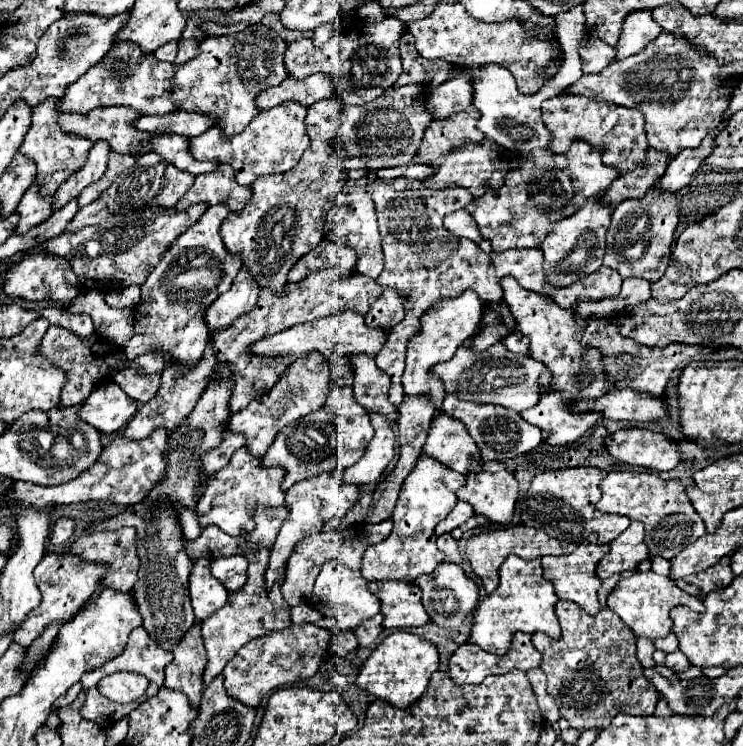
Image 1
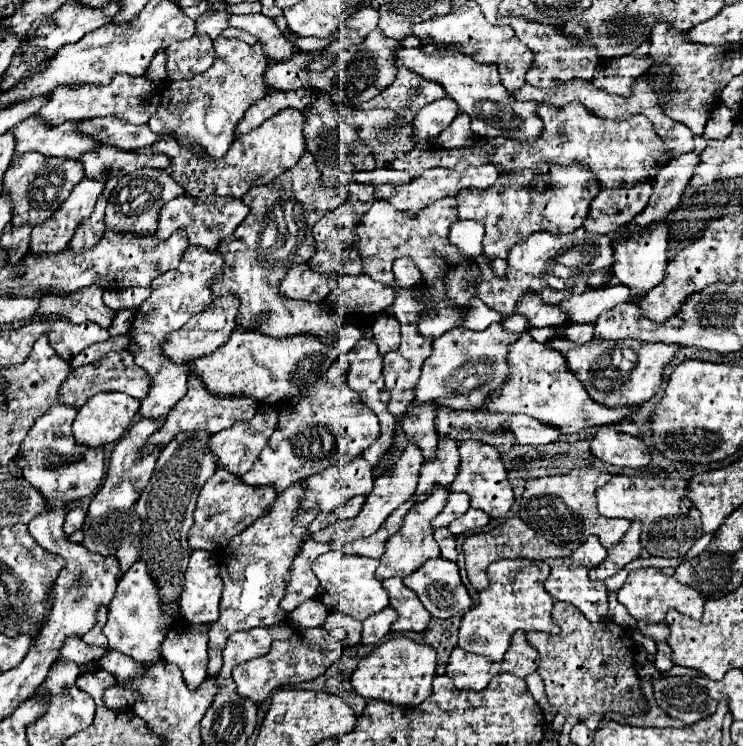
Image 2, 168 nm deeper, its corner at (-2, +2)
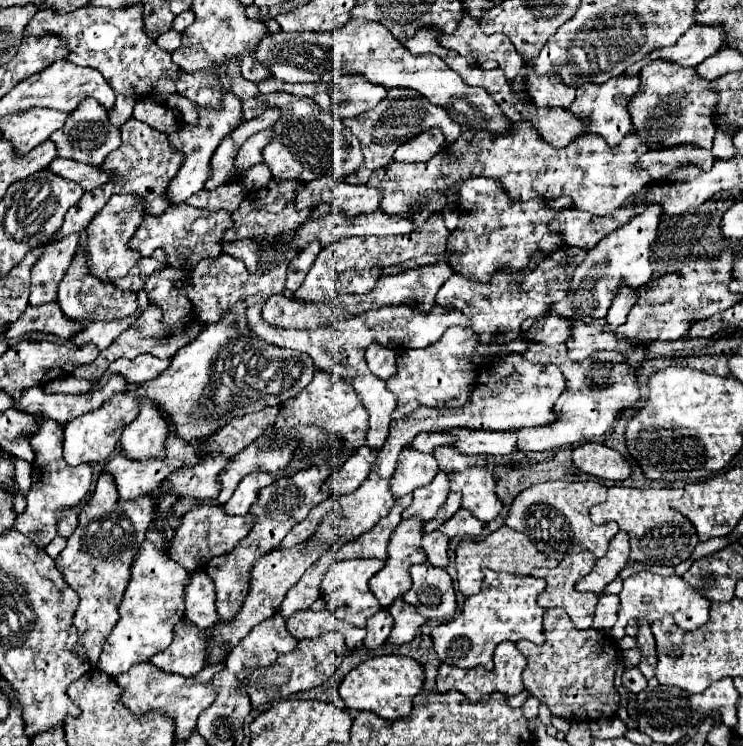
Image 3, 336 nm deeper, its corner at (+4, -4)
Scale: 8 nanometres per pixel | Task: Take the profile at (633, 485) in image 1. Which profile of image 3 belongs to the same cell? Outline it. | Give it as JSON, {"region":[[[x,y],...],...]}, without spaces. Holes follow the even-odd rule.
{"region":[[[613,486],[607,490],[607,500],[591,508],[591,520],[595,524],[605,524],[615,520],[623,532],[629,534],[631,554],[629,562],[641,562],[647,566],[677,566],[687,560],[699,538],[695,534],[695,526],[669,506],[675,490],[655,490],[655,488],[619,488]]]}

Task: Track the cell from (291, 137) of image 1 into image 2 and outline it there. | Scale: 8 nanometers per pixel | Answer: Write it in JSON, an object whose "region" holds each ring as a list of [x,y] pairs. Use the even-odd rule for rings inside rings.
{"region":[[[287,108],[285,112],[269,118],[265,124],[257,126],[253,132],[247,132],[245,136],[237,136],[237,140],[231,144],[229,152],[225,154],[223,160],[201,160],[197,152],[189,152],[189,148],[181,148],[177,140],[171,136],[159,140],[157,144],[149,146],[147,152],[163,152],[171,156],[173,164],[167,168],[167,172],[183,184],[185,192],[189,196],[197,196],[205,200],[209,194],[219,194],[219,196],[237,196],[241,198],[249,186],[259,186],[259,184],[269,184],[301,158],[305,152],[305,116],[297,108]]]}

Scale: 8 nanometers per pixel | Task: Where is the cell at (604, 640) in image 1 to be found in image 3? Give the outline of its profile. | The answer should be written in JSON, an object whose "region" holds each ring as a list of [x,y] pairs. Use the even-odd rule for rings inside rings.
{"region":[[[563,608],[545,610],[543,632],[543,646],[525,644],[525,640],[517,642],[517,648],[527,658],[527,666],[523,670],[525,690],[539,702],[545,702],[551,714],[565,720],[589,722],[597,718],[611,718],[617,712],[621,700],[613,684],[617,668],[613,638],[607,632],[593,628],[579,632]]]}

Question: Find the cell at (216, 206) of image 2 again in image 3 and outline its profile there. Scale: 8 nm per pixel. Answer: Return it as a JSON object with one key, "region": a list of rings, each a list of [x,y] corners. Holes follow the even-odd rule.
{"region":[[[173,204],[159,216],[145,216],[143,224],[137,228],[129,246],[141,256],[151,256],[157,248],[165,250],[167,264],[171,268],[193,270],[205,258],[217,258],[221,254],[221,238],[227,228],[233,226],[231,214],[217,210],[199,210],[189,204]]]}

